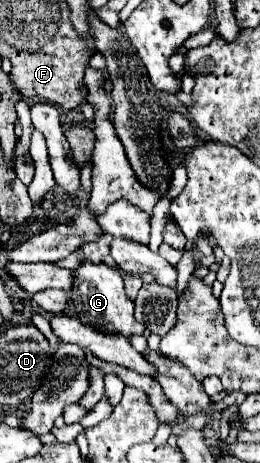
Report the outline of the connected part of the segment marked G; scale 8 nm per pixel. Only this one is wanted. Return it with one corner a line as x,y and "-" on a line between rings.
83,260
77,268
77,280
73,280
73,288
69,290
69,300
75,306
75,314
83,324
91,324
101,332
117,332
123,336
143,334
145,326
133,318
133,302
125,296
123,276
105,264
93,264
91,260

